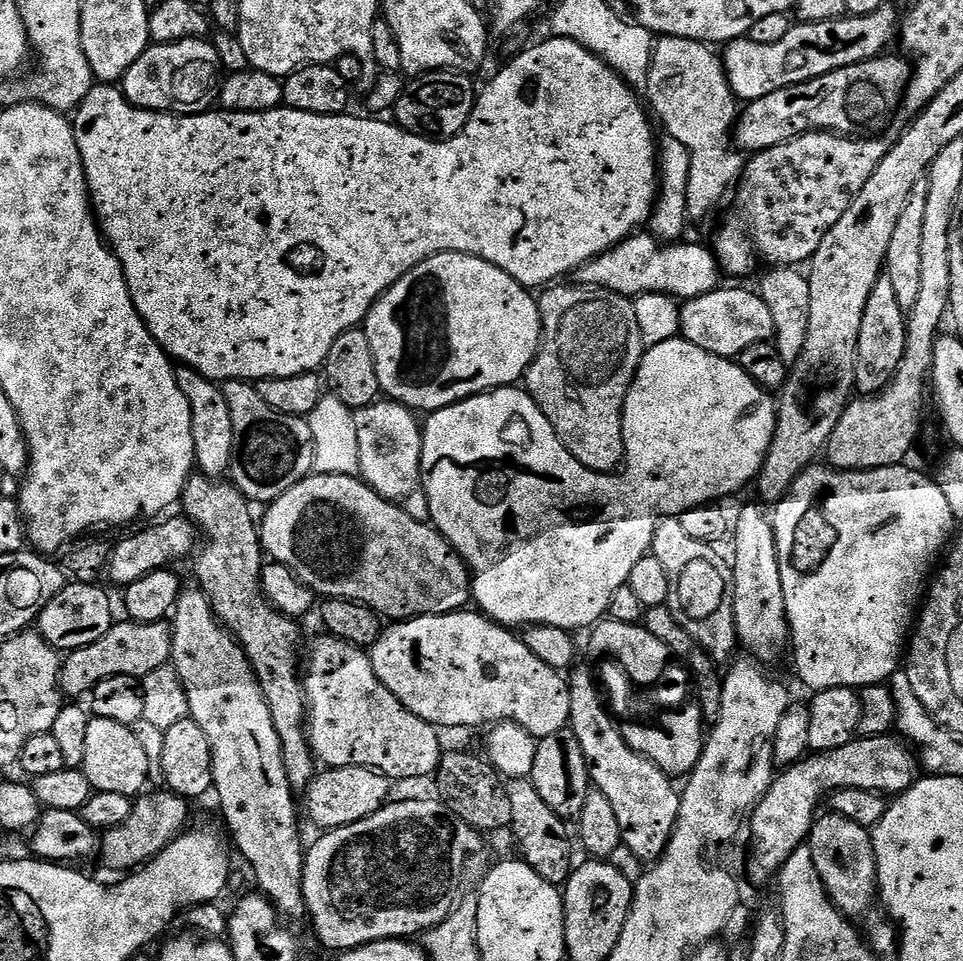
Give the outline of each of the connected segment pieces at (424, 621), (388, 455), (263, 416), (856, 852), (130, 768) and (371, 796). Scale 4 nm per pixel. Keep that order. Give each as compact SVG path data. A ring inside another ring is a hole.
M461 610L450 614L442 614L441 616L414 616L410 620L397 620L389 623L384 631L380 633L378 642L372 645L370 655L374 666L374 674L378 674L382 686L386 686L386 690L390 690L390 694L394 694L394 698L398 698L398 702L402 702L402 706L406 706L406 710L418 714L418 718L422 718L427 724L433 725L437 729L480 728L483 724L493 726L506 722L516 723L528 731L530 735L539 738L550 734L558 734L558 730L569 727L570 690L568 689L565 673L561 669L546 666L546 662L542 662L542 658L537 658L530 651L530 646L526 646L526 642L515 631L505 628L502 624L497 624L495 620L488 619L479 611Z
M378 400L368 408L355 411L355 425L358 426L360 473L377 494L387 500L398 502L403 500L419 485L421 468L421 438L423 429L417 415L396 401Z
M225 380L222 384L226 403L233 416L234 448L230 480L249 502L267 506L290 486L314 472L314 434L302 416L278 414L270 407L255 383ZM257 500L257 501L256 501Z
M829 811L828 816L817 815L812 821L812 833L806 837L810 859L818 865L822 882L828 897L835 902L845 917L864 916L878 900L876 883L876 855L872 845L872 833L867 828L842 818L838 813Z
M93 718L86 734L86 758L82 771L97 792L110 791L135 798L149 787L148 752L126 724Z
M346 766L345 768L328 768L321 776L312 780L308 788L308 797L302 804L308 807L308 816L320 827L320 830L331 830L350 826L362 818L377 812L389 803L388 787L390 781L381 772L362 766Z

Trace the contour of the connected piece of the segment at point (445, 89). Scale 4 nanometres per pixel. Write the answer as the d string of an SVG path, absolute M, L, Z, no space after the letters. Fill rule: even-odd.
M441 70L409 79L394 109L395 123L407 132L425 136L428 140L454 138L464 129L476 105L478 88L472 85L472 78L462 72Z

